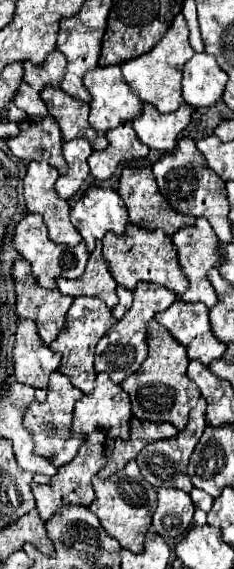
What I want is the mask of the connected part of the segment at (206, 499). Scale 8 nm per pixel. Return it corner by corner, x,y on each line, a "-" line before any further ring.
192,490
190,492
190,498
194,500
194,504
200,508
200,510
204,510
204,512
208,512
210,508
212,508
212,496
210,494
206,494
206,492
202,492
202,490

